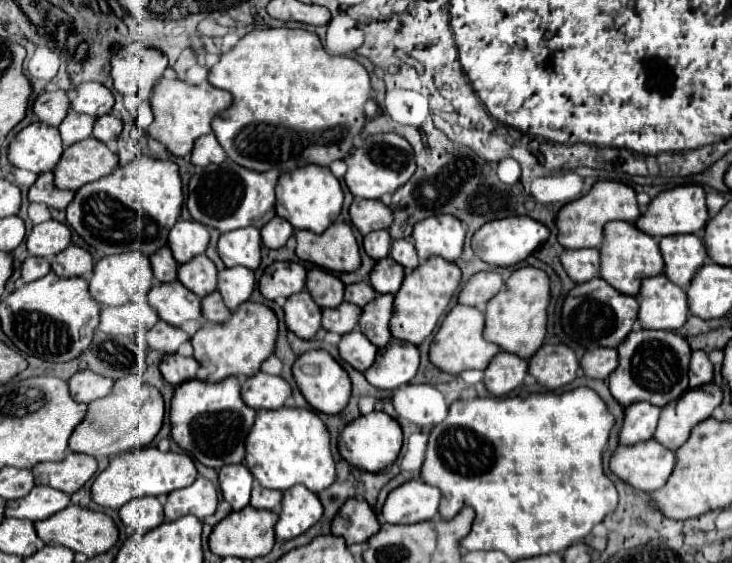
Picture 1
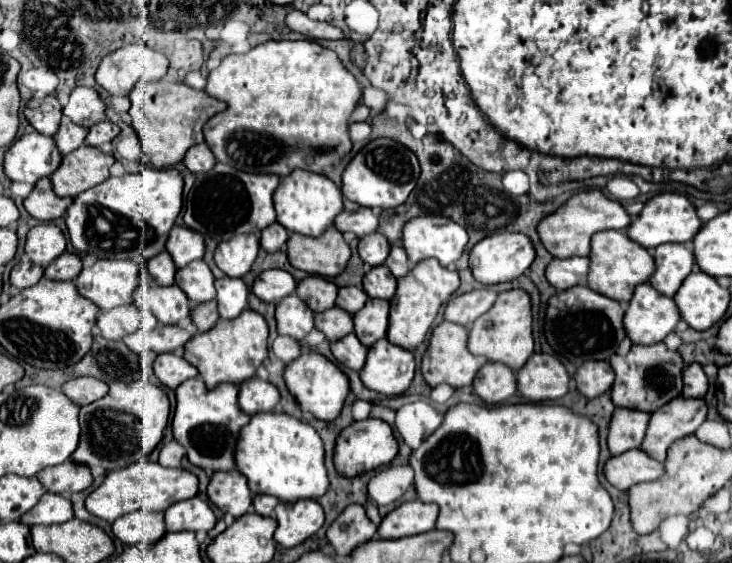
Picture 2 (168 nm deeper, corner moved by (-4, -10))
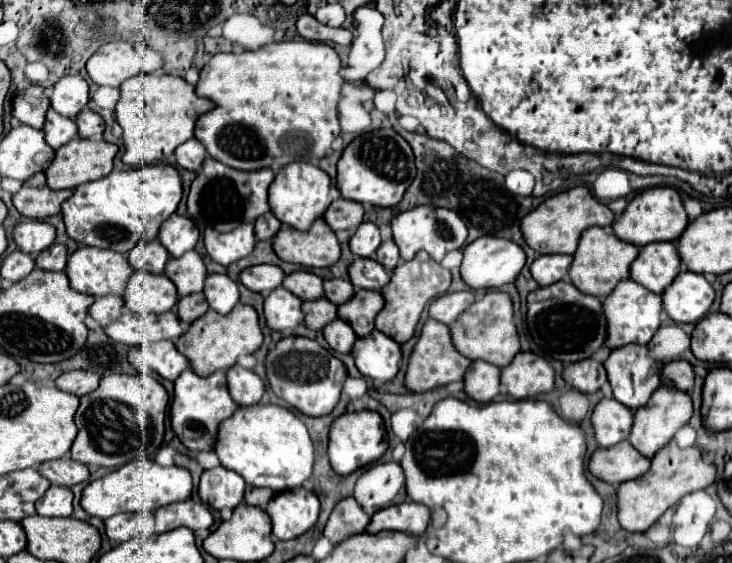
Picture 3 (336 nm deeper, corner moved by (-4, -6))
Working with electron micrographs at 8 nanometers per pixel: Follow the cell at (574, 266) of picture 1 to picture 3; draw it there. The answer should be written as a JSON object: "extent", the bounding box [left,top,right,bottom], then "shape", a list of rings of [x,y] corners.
{"extent":[530,255,572,287],"shape":[[[540,255],[532,263],[530,273],[538,281],[538,285],[544,287],[566,279],[570,265],[572,265],[572,255]]]}

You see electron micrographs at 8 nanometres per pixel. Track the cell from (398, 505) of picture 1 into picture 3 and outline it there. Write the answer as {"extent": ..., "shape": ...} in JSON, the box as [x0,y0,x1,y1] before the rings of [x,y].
{"extent":[368,501,430,535],"shape":[[[404,501],[400,505],[390,505],[386,509],[380,509],[372,515],[368,533],[380,533],[380,531],[404,531],[410,535],[424,535],[426,527],[430,523],[430,507],[414,501]]]}

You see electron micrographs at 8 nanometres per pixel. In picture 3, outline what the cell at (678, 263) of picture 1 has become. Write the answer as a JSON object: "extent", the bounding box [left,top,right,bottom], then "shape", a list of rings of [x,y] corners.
{"extent":[630,243,682,293],"shape":[[[650,243],[640,249],[640,255],[630,267],[630,279],[654,293],[662,293],[680,273],[682,259],[676,243]]]}

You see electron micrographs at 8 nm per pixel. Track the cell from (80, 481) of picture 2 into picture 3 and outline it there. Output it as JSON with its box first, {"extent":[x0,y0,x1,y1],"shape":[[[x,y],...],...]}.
{"extent":[38,457,90,487],"shape":[[[62,457],[58,461],[46,461],[38,467],[38,471],[52,485],[60,485],[60,487],[72,487],[72,485],[82,483],[90,477],[88,467],[84,463],[70,459],[70,457]]]}

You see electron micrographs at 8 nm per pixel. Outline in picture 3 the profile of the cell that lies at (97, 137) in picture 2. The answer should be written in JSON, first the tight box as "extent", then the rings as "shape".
{"extent":[76,109,106,139],"shape":[[[84,109],[84,111],[78,115],[76,123],[78,123],[78,133],[80,133],[80,137],[84,137],[84,139],[102,135],[104,129],[106,129],[104,119],[102,119],[98,113],[90,111],[90,109]]]}

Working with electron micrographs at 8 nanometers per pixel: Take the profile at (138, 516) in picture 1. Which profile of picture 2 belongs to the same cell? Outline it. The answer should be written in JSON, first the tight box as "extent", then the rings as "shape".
{"extent":[112,511,164,545],"shape":[[[132,511],[112,523],[112,533],[126,545],[156,543],[164,533],[164,513]]]}

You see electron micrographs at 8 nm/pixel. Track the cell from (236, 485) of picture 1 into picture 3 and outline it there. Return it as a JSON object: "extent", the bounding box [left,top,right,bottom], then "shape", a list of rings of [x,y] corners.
{"extent":[198,465,246,511],"shape":[[[222,465],[204,471],[198,487],[202,503],[218,511],[224,507],[234,509],[240,503],[244,503],[244,491],[246,491],[244,479]]]}

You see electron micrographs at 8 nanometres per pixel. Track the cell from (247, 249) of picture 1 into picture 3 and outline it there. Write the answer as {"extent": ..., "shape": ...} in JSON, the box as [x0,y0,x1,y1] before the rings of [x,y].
{"extent":[204,223,256,267],"shape":[[[244,223],[242,227],[236,227],[230,233],[218,233],[218,231],[206,231],[204,233],[204,245],[208,255],[228,267],[244,257],[248,257],[256,245],[256,235],[254,235],[254,225]]]}

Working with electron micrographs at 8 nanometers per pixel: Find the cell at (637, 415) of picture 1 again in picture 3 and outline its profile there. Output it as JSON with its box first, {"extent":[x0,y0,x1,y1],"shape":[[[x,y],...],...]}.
{"extent":[592,399,634,447],"shape":[[[602,399],[592,413],[592,425],[600,447],[614,447],[620,441],[626,441],[630,437],[632,423],[634,411],[616,399]]]}

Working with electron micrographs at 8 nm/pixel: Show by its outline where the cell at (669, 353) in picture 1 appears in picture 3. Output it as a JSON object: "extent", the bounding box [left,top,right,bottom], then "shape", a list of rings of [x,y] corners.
{"extent":[604,345,664,409],"shape":[[[624,345],[624,347],[612,349],[608,359],[604,361],[604,367],[608,371],[608,381],[612,385],[614,399],[630,409],[644,407],[652,397],[652,393],[662,385],[660,375],[662,375],[664,363],[656,363],[650,357],[650,349],[646,345]]]}

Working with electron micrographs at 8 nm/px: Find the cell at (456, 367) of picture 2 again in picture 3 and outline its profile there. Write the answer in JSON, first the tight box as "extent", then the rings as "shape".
{"extent":[406,319,472,393],"shape":[[[428,319],[424,323],[422,335],[410,355],[410,363],[408,363],[408,371],[406,371],[406,387],[414,393],[424,393],[434,387],[444,387],[452,381],[462,381],[470,363],[472,361],[454,347],[452,337],[450,337],[450,327],[440,321]]]}

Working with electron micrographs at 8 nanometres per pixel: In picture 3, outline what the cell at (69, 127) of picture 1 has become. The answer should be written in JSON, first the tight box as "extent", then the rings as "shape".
{"extent":[44,109,78,149],"shape":[[[54,109],[48,111],[46,125],[44,125],[44,135],[46,135],[46,143],[52,149],[60,149],[68,141],[72,141],[76,137],[76,133],[78,133],[76,121],[70,121],[70,119],[58,115]]]}

